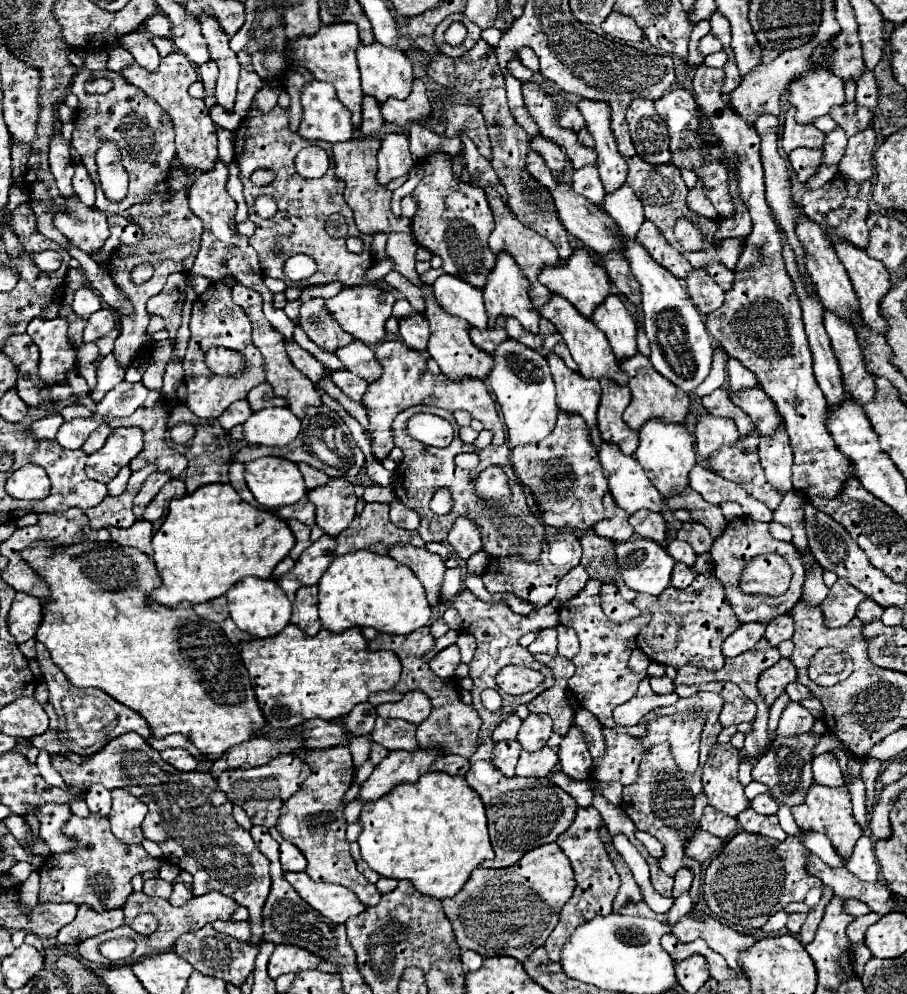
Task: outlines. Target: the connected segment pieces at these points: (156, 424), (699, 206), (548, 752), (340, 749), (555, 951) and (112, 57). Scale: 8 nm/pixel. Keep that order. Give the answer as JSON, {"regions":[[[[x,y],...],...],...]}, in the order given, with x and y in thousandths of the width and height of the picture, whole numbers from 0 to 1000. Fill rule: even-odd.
{"regions":[[[[172,404],[172,408],[161,408],[157,406],[146,419],[141,421],[115,421],[115,425],[123,429],[152,429],[159,435],[159,453],[150,463],[146,463],[143,471],[150,475],[161,467],[172,467],[176,475],[196,481],[207,463],[196,457],[194,453],[185,451],[181,445],[181,435],[183,435],[183,425],[185,425],[185,412],[179,404]]],[[[770,181],[770,185],[759,193],[759,209],[767,215],[767,217],[776,217],[781,221],[792,221],[792,213],[787,211],[787,207],[783,205],[783,201],[776,197],[776,185],[774,181]]],[[[600,751],[598,755],[591,755],[591,757],[576,755],[571,769],[569,769],[569,781],[598,783],[598,781],[604,781],[604,777],[613,769],[615,769],[615,759],[604,751]]],[[[368,751],[340,759],[335,767],[342,771],[344,777],[335,785],[333,793],[309,813],[304,833],[313,841],[313,845],[329,851],[331,857],[337,861],[340,865],[337,879],[346,887],[377,889],[384,895],[388,895],[401,911],[415,911],[419,907],[419,897],[415,895],[412,889],[404,887],[399,879],[393,875],[393,867],[388,865],[381,847],[381,825],[377,803],[379,797],[390,787],[388,761],[381,751]]],[[[637,813],[635,815],[635,825],[633,829],[620,837],[613,845],[613,849],[624,857],[626,865],[631,867],[633,879],[635,879],[635,895],[631,903],[624,907],[624,911],[617,918],[617,928],[611,934],[611,938],[604,942],[600,954],[604,958],[604,964],[609,968],[617,968],[617,954],[622,952],[624,944],[639,932],[644,926],[650,926],[653,922],[659,920],[673,920],[675,918],[675,907],[679,903],[679,897],[684,893],[684,881],[677,875],[675,865],[670,863],[670,857],[666,849],[659,843],[659,829],[662,829],[662,817],[657,813]]],[[[123,48],[123,50],[119,50],[119,68],[123,68],[126,72],[132,72],[132,68],[137,68],[139,64],[146,64],[148,62],[148,58],[146,58],[146,54],[143,52],[139,52],[137,48]]]]}

